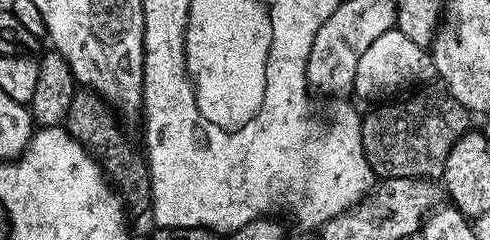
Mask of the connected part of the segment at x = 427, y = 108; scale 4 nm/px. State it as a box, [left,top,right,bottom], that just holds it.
[361,82,471,179]

